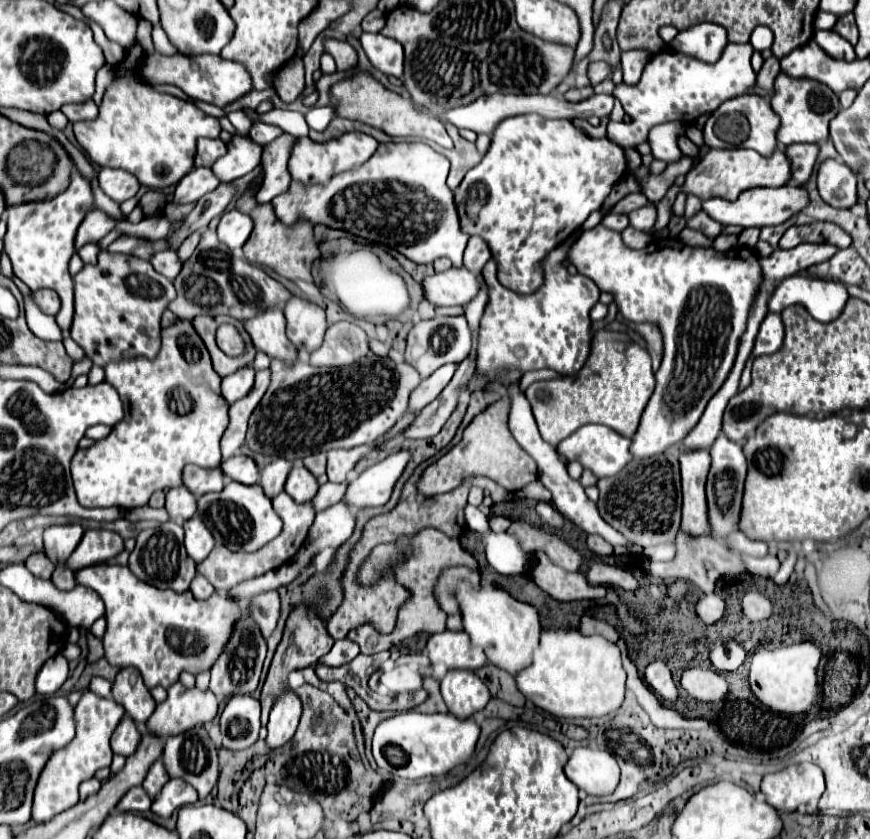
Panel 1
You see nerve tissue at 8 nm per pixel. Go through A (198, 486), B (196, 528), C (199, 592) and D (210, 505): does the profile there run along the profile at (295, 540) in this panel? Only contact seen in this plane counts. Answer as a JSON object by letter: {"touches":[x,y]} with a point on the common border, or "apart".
{"A":"apart","B":{"touches":[208,554]},"C":{"touches":[207,580]},"D":{"touches":[264,544]}}

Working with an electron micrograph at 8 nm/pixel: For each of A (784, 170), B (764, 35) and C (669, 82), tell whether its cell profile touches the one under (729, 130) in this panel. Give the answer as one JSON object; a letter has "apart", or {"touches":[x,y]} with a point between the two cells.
{"A":{"touches":[746,148]},"B":"apart","C":{"touches":[731,98]}}

